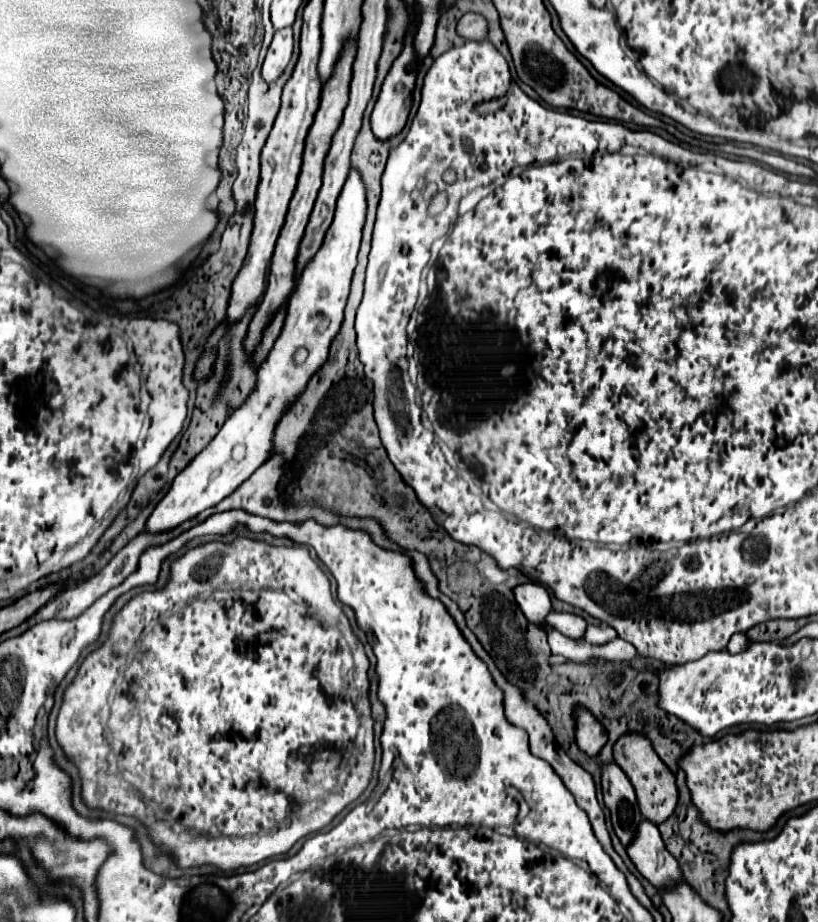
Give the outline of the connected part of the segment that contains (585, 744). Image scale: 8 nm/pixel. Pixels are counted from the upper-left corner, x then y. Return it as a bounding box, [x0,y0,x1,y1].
[575,706,607,756]

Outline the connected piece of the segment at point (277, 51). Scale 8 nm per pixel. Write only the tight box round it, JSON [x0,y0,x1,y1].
[261,26,293,82]

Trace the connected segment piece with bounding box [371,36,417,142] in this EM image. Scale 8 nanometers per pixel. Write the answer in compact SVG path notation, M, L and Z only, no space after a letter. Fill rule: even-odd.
M413 36L405 38L405 48L401 56L393 62L389 74L385 76L381 94L371 114L371 132L377 140L385 142L391 136L397 136L409 116L411 92L415 88L417 72L407 72L407 66L413 62Z

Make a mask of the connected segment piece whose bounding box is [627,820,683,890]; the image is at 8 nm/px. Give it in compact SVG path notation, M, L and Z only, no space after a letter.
M649 820L639 822L637 834L627 846L627 854L637 870L659 890L663 886L673 888L683 878L677 860L667 852L657 826Z

